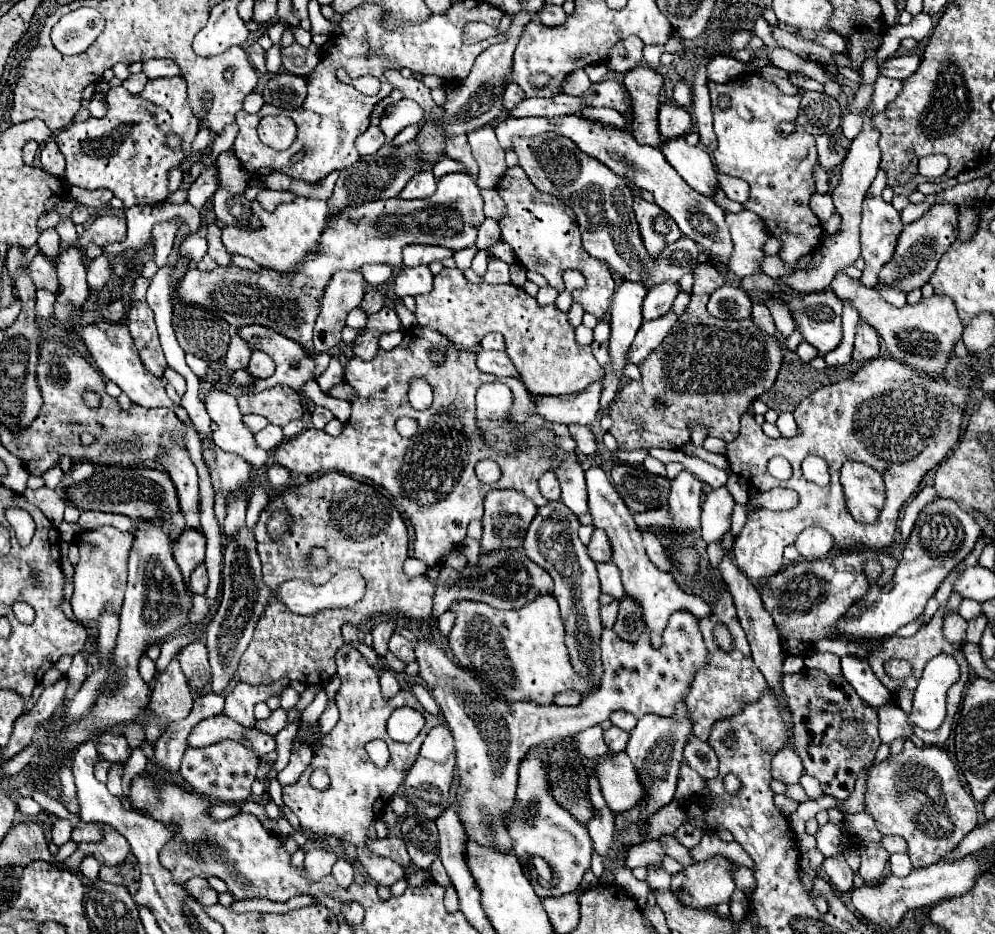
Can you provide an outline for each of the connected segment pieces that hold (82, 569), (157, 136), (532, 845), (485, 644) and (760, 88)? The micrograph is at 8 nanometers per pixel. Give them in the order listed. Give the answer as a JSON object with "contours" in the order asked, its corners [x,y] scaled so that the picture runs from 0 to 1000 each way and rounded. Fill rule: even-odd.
{"contours":[[[[99,564],[93,569],[83,569],[77,575],[81,599],[75,605],[75,620],[73,620],[75,633],[71,639],[71,648],[79,665],[95,665],[108,650],[112,650],[116,656],[122,656],[124,635],[128,626],[128,603],[130,603],[136,569],[138,564],[134,564],[128,571],[116,564]]],[[[152,85],[140,102],[130,100],[126,93],[112,93],[108,108],[110,121],[104,127],[73,132],[55,147],[67,172],[67,196],[83,202],[106,200],[126,217],[126,226],[136,219],[164,217],[172,209],[170,183],[188,168],[198,142],[198,130],[188,110],[186,85]],[[168,142],[182,145],[184,157],[180,162],[166,155]]],[[[542,800],[532,802],[532,806],[522,817],[520,851],[514,870],[508,875],[510,890],[516,900],[516,913],[520,915],[528,939],[534,943],[538,956],[544,963],[576,956],[584,948],[584,939],[592,930],[596,915],[596,900],[592,896],[592,890],[568,864],[558,858],[550,828],[552,819],[544,810]],[[538,920],[546,920],[552,926],[556,935],[556,941],[552,945],[538,945]]],[[[544,637],[532,648],[518,652],[518,654],[504,654],[497,650],[491,650],[489,646],[479,646],[479,643],[459,643],[453,648],[457,654],[459,663],[457,669],[451,678],[451,693],[455,703],[463,714],[473,718],[477,725],[485,729],[489,738],[493,738],[497,744],[506,746],[512,753],[520,751],[532,751],[538,755],[556,755],[556,748],[564,740],[584,740],[594,738],[594,727],[584,725],[576,712],[574,703],[568,691],[568,669],[562,658],[562,648],[556,637]]],[[[745,80],[733,89],[713,89],[715,117],[717,117],[717,138],[721,145],[721,160],[717,162],[717,172],[721,183],[745,190],[753,196],[755,209],[749,224],[761,228],[773,249],[781,254],[787,264],[783,275],[789,284],[797,286],[805,273],[815,271],[827,252],[823,234],[813,224],[813,211],[819,207],[817,198],[817,177],[821,175],[819,147],[809,142],[803,134],[793,145],[783,145],[781,134],[787,130],[799,130],[803,119],[805,100],[787,102],[775,89],[761,87],[761,82]],[[733,102],[735,115],[725,119],[721,115],[721,104]]]]}

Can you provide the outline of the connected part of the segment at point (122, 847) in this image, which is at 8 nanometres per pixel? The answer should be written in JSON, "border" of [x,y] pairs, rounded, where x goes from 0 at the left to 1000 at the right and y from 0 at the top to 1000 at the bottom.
{"border":[[[110,883],[106,885],[106,890],[108,890],[106,898],[99,900],[99,903],[79,903],[77,911],[69,920],[65,920],[65,926],[71,933],[77,933],[81,922],[83,922],[83,918],[87,918],[87,915],[93,915],[97,922],[108,924],[108,926],[124,924],[128,913],[132,911],[128,898],[124,894],[120,894],[118,890],[114,890]]]}

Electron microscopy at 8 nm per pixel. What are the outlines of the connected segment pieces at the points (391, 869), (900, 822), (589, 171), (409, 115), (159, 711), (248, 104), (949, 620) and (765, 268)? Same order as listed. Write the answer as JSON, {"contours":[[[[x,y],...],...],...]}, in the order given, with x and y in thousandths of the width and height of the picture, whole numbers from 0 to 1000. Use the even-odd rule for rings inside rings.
{"contours":[[[[345,691],[339,697],[337,706],[339,706],[339,723],[343,725],[343,738],[339,740],[339,757],[341,757],[343,768],[341,768],[339,776],[335,778],[335,783],[331,787],[324,787],[322,803],[315,810],[313,819],[305,825],[305,832],[301,834],[301,838],[284,845],[284,858],[298,873],[302,883],[311,888],[313,892],[327,894],[327,896],[339,896],[339,898],[353,900],[355,905],[359,905],[363,909],[361,920],[363,920],[367,933],[381,948],[393,950],[395,945],[405,941],[407,933],[397,922],[393,922],[389,918],[375,915],[367,907],[369,888],[371,888],[373,879],[379,877],[387,868],[393,853],[401,847],[401,843],[407,834],[407,828],[413,823],[415,815],[421,808],[421,802],[423,802],[423,796],[425,796],[427,787],[437,776],[441,776],[441,770],[437,766],[429,763],[423,757],[423,753],[415,746],[415,742],[411,742],[407,738],[403,738],[397,746],[387,748],[383,744],[379,718],[373,712],[369,712],[367,703],[359,695],[355,695],[353,691]],[[407,755],[415,757],[417,761],[421,761],[427,768],[427,778],[423,781],[423,785],[413,796],[395,793],[389,785],[391,766],[397,759],[407,757]],[[375,791],[385,791],[391,798],[393,813],[391,813],[389,821],[385,821],[385,823],[379,821],[367,804],[367,798]],[[317,823],[329,825],[329,830],[332,832],[332,840],[325,847],[313,843],[313,838],[311,838],[311,832]]],[[[910,793],[910,800],[902,810],[887,815],[873,825],[869,864],[871,870],[877,873],[885,894],[904,894],[912,900],[912,915],[918,928],[934,928],[938,922],[942,922],[942,915],[958,913],[968,900],[970,892],[982,885],[984,875],[980,855],[968,845],[964,825],[956,810],[944,800],[922,802],[916,793]]],[[[546,142],[532,151],[520,149],[516,151],[516,157],[522,168],[522,177],[534,190],[534,196],[542,204],[562,211],[570,222],[576,224],[584,245],[586,267],[594,275],[610,282],[620,294],[636,303],[646,303],[652,312],[664,301],[682,303],[688,292],[698,288],[703,267],[701,260],[690,254],[684,254],[682,258],[670,262],[662,275],[652,275],[634,222],[636,211],[630,194],[604,172],[580,160],[574,149],[560,142]]],[[[403,106],[403,108],[395,110],[391,117],[387,117],[387,121],[385,121],[383,130],[381,130],[381,136],[387,142],[389,151],[395,151],[395,147],[403,138],[407,138],[409,134],[415,134],[415,132],[419,132],[423,127],[425,127],[425,117],[417,108]]],[[[176,703],[168,712],[168,716],[158,723],[148,766],[144,766],[144,770],[148,772],[150,768],[162,768],[170,772],[182,772],[192,763],[192,759],[194,759],[194,744]]],[[[250,100],[248,104],[246,104],[246,108],[244,108],[244,117],[248,119],[248,121],[258,121],[260,117],[262,117],[262,112],[264,112],[264,104],[260,102],[260,100]]],[[[952,654],[952,658],[950,658],[950,669],[948,669],[950,684],[966,693],[966,691],[970,691],[970,673],[972,673],[972,665],[966,663],[962,656]]],[[[770,274],[765,282],[765,289],[770,294],[781,299],[786,296],[791,296],[800,290],[800,288],[790,287],[782,274]]]]}

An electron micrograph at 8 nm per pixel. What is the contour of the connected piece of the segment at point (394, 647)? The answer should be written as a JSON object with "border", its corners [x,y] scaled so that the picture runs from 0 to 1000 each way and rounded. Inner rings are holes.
{"border":[[[395,678],[393,684],[391,684],[391,697],[393,697],[399,706],[403,706],[405,710],[413,710],[413,708],[417,708],[415,691],[413,691],[407,682],[403,682],[403,680],[399,680],[399,678]]]}

